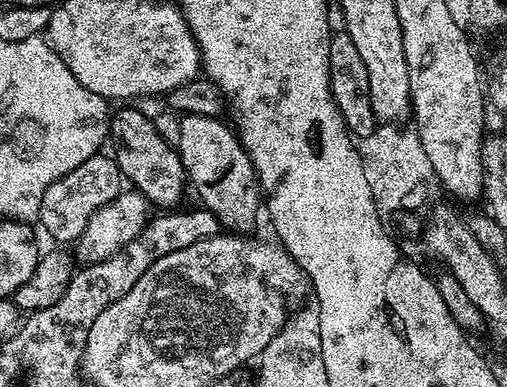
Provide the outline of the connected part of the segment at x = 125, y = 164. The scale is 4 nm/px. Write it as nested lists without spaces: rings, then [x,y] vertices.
[[[136,108],[115,109],[110,120],[110,144],[116,147],[114,159],[120,175],[135,191],[142,193],[149,205],[160,210],[172,210],[186,192],[186,173],[179,151],[158,134],[155,119]]]

